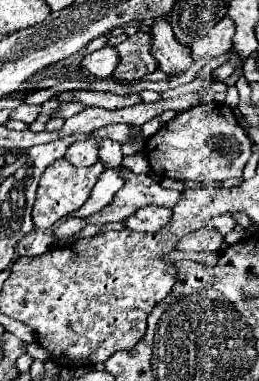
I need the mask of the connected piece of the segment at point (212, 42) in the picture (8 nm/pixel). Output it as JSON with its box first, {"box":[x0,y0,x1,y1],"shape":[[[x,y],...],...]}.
{"box":[192,16,234,60],"shape":[[[226,16],[212,30],[208,30],[204,38],[192,42],[192,58],[202,60],[208,56],[210,60],[218,60],[232,48],[232,36],[234,36],[234,22]]]}

